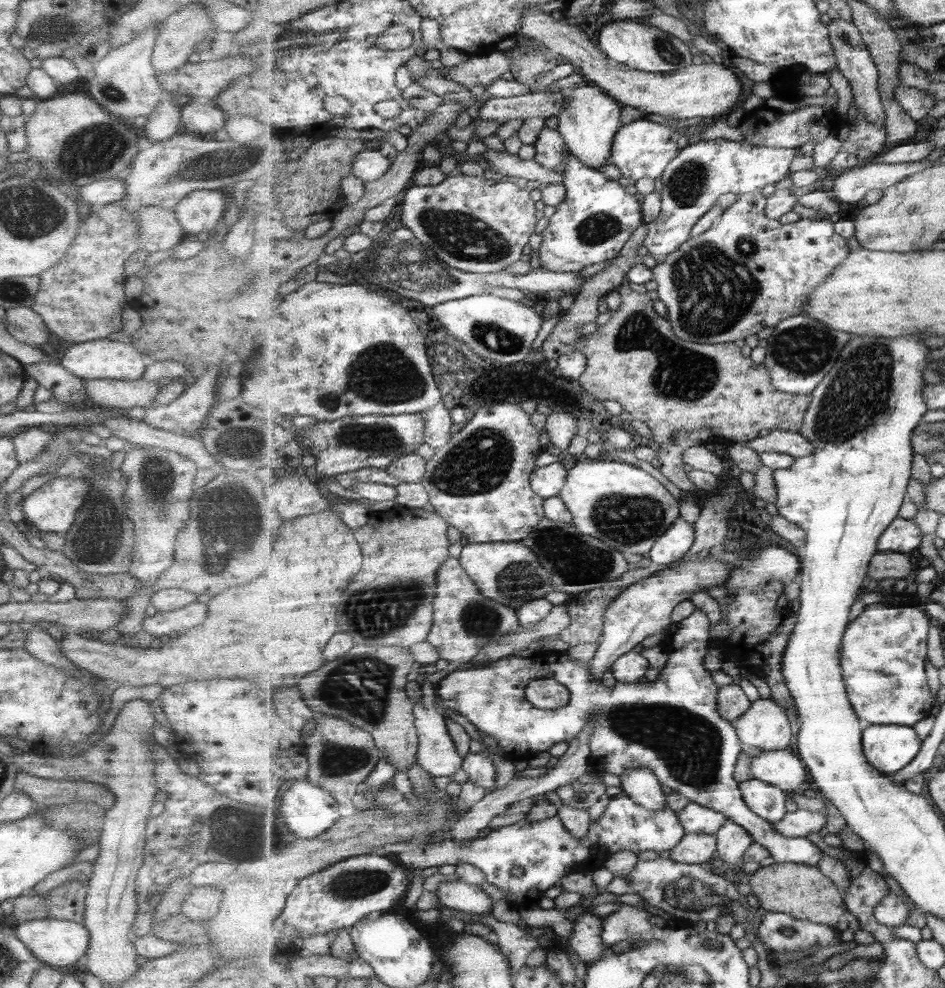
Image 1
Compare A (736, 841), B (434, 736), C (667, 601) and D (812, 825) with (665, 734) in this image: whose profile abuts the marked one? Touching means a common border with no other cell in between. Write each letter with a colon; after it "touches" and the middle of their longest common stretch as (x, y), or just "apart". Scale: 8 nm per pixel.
A: touches (744, 829)
B: touches (442, 712)
C: touches (591, 673)
D: touches (785, 835)

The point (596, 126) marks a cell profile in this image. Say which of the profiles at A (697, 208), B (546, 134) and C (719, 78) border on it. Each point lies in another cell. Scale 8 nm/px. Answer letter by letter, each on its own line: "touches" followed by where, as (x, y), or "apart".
A: apart
B: touches (563, 138)
C: touches (604, 91)

